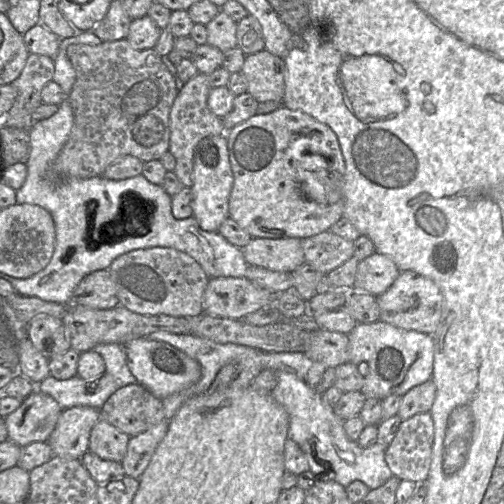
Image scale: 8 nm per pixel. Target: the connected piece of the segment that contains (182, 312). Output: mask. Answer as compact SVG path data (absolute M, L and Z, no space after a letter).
M169 247L132 250L117 257L108 268L116 285L119 305L141 315L197 316L203 312L202 298L210 277L190 255Z

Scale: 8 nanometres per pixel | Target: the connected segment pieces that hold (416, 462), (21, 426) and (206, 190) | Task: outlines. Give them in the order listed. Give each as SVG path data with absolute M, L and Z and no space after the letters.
M429 411L420 412L401 421L398 430L385 448L384 458L392 474L400 480L425 483L432 457L434 423Z
M35 388L19 408L4 418L8 439L19 447L46 442L61 412L61 407L51 396Z
M225 134L210 135L199 141L194 151L192 180L193 217L204 231L216 232L229 217L229 197L234 182Z

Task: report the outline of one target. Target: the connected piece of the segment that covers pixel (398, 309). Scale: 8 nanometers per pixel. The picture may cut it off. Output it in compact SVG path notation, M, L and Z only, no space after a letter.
M401 271L393 284L376 296L380 309L380 321L390 323L404 330L415 330L433 334L442 316L443 295L431 279L414 271Z

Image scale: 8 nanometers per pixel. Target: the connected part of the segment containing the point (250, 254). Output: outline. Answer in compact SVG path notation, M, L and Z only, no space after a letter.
M255 238L242 249L249 266L291 273L305 263L301 241L298 238Z

